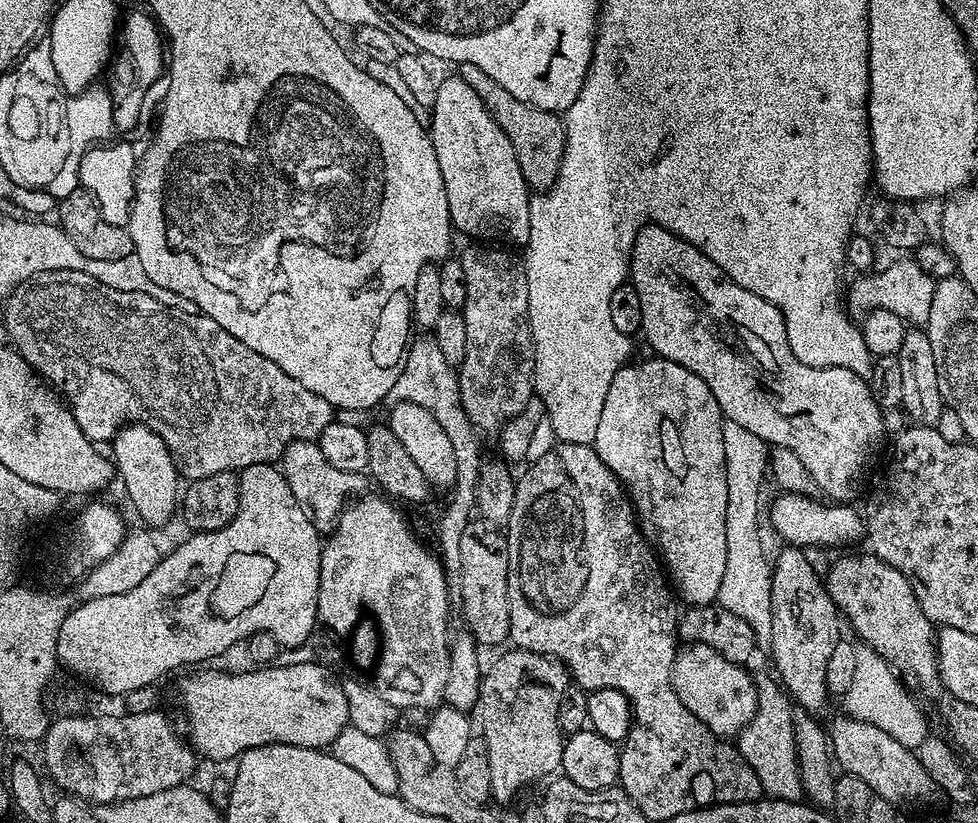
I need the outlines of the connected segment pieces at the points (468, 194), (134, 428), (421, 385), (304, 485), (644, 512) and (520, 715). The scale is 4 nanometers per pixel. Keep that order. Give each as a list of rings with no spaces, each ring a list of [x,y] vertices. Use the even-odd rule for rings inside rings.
[[[445,75],[438,86],[438,98],[434,98],[430,115],[432,145],[438,158],[438,170],[442,170],[442,182],[450,206],[453,229],[457,233],[465,232],[468,236],[477,236],[480,239],[477,241],[480,242],[499,242],[504,246],[527,244],[530,238],[530,189],[522,174],[522,166],[518,166],[514,146],[510,146],[510,138],[506,138],[502,126],[494,122],[482,98],[478,98],[473,87],[464,82],[460,75]]]
[[[129,422],[116,433],[111,441],[111,459],[114,461],[118,480],[124,483],[124,492],[128,495],[130,503],[136,507],[143,523],[164,524],[172,515],[178,512],[178,497],[182,492],[182,477],[176,471],[176,463],[172,460],[172,451],[144,424]],[[181,484],[181,486],[180,486]]]
[[[425,336],[418,341],[415,339],[409,345],[408,353],[404,357],[402,373],[391,386],[383,405],[387,409],[392,409],[402,401],[414,402],[415,405],[429,410],[445,431],[450,446],[454,449],[456,480],[450,492],[452,495],[450,502],[438,522],[438,544],[440,546],[438,554],[444,568],[444,576],[453,585],[458,586],[461,582],[459,541],[476,512],[477,478],[480,476],[484,457],[480,452],[479,433],[476,432],[462,406],[459,373],[455,365],[448,363],[443,357],[442,350],[431,337]]]
[[[316,440],[290,442],[278,461],[278,467],[284,473],[294,498],[304,506],[305,512],[311,515],[312,521],[320,530],[331,529],[337,518],[340,517],[340,513],[344,511],[346,501],[365,491],[365,477],[358,472],[334,470],[330,462],[322,458],[322,450]]]
[[[651,358],[652,360],[644,360],[641,364],[637,362],[629,362],[623,368],[618,370],[618,374],[614,374],[614,382],[610,382],[610,390],[606,390],[606,402],[602,406],[602,414],[598,421],[598,434],[594,441],[596,453],[606,462],[606,466],[610,466],[610,470],[620,479],[620,483],[624,485],[631,501],[632,507],[636,509],[640,531],[644,533],[644,539],[654,545],[655,551],[658,553],[659,559],[662,561],[662,567],[670,577],[671,587],[674,589],[675,595],[681,601],[685,600],[685,605],[695,606],[698,604],[715,604],[717,603],[716,595],[722,586],[722,574],[726,574],[726,450],[722,450],[722,426],[725,419],[721,413],[718,402],[714,398],[714,394],[710,394],[710,386],[706,386],[706,382],[702,382],[702,378],[698,378],[698,374],[694,374],[690,370],[686,370],[686,366],[678,366],[678,362],[670,362],[669,360],[661,360],[659,358]]]
[[[515,646],[504,651],[508,650],[489,668],[487,665],[483,669],[480,696],[474,705],[474,712],[480,715],[480,724],[484,727],[482,735],[486,750],[490,750],[491,799],[500,804],[510,803],[527,784],[551,777],[563,765],[566,736],[558,726],[558,702],[562,698],[562,690],[566,690],[570,683],[570,673],[559,660],[545,656],[543,652],[531,652]]]

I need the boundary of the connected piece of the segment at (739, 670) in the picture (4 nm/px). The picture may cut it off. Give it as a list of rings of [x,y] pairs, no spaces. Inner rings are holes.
[[[689,643],[676,653],[672,667],[672,685],[686,710],[694,714],[714,735],[735,737],[751,720],[756,708],[753,673],[747,667],[730,662],[705,644]]]

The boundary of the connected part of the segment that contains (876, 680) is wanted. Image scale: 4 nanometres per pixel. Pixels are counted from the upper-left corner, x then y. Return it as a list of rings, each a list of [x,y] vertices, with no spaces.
[[[860,646],[857,647],[856,653],[858,662],[854,669],[854,682],[842,698],[842,704],[848,707],[845,708],[847,715],[862,722],[870,722],[870,726],[878,726],[878,730],[886,730],[886,734],[902,742],[902,746],[913,750],[920,748],[922,742],[930,735],[928,720],[920,709],[921,701],[908,693],[909,685],[898,675],[897,669],[875,648]]]

